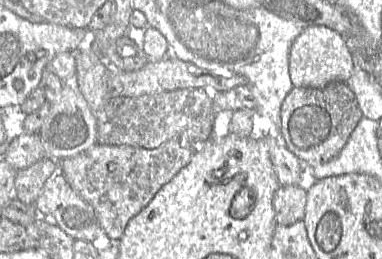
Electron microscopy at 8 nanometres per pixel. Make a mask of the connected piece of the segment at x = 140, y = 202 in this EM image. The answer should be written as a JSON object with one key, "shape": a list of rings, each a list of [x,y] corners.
{"shape":[[[176,136],[155,149],[96,144],[60,161],[58,172],[92,206],[104,234],[112,240],[120,240],[130,219],[139,214],[156,193],[189,164],[199,147],[187,136]]]}

